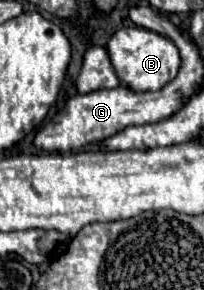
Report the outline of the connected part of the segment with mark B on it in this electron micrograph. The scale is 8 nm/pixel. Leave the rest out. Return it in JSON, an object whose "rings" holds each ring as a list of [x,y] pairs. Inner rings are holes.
{"rings":[[[130,26],[114,32],[114,36],[106,44],[106,50],[116,76],[126,88],[134,88],[134,92],[164,88],[170,80],[174,80],[180,68],[180,52],[174,46],[174,42],[162,34],[156,34],[140,26]]]}

